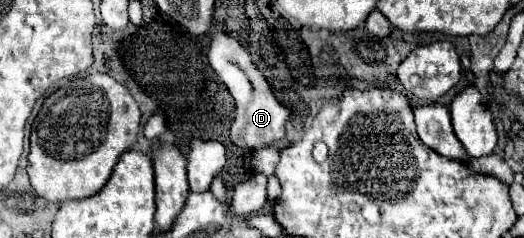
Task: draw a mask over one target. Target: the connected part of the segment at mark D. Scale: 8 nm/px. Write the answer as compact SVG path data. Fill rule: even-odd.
M217 26L211 38L211 48L207 58L211 68L217 74L217 80L223 82L229 94L235 98L235 120L231 124L231 142L239 148L259 150L275 140L281 140L285 136L285 122L289 120L291 112L277 102L269 82L253 64L251 54L245 50L245 46L237 38L229 36L221 26ZM261 142L267 142L267 144L261 144Z

